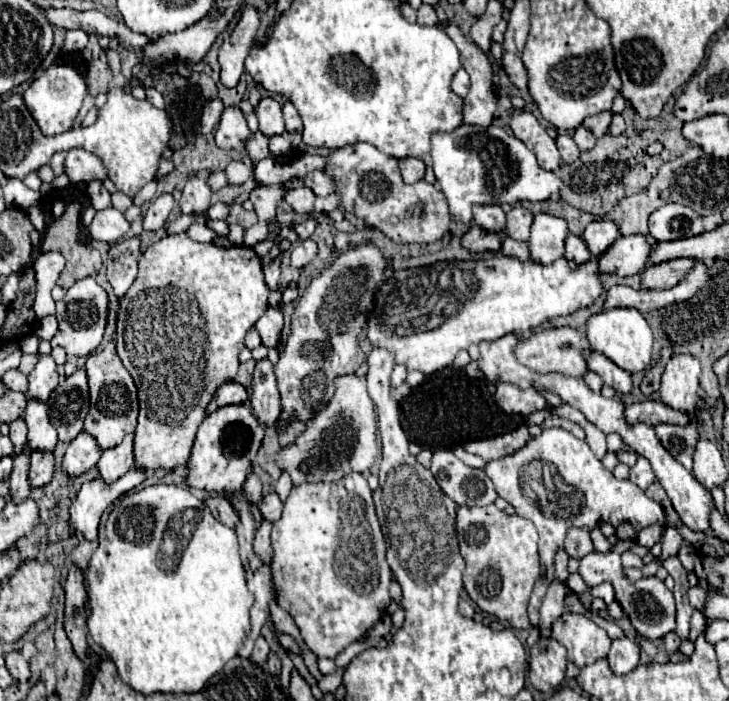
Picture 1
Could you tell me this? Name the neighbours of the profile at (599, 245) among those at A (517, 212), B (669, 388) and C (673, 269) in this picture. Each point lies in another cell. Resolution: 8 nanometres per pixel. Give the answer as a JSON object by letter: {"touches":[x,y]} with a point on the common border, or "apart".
{"A":"apart","B":"apart","C":"apart"}

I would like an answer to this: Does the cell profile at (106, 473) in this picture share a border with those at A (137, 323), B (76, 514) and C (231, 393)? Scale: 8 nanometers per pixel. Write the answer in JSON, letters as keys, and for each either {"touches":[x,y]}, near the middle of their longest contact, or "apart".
{"A":{"touches":[133,450]},"B":{"touches":[117,479]},"C":"apart"}

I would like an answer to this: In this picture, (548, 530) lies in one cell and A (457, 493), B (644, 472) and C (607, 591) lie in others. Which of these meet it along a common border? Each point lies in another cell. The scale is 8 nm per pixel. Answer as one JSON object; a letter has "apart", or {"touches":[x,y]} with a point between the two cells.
{"A":{"touches":[491,482]},"B":{"touches":[636,484]},"C":"apart"}

